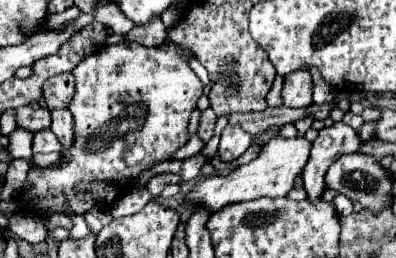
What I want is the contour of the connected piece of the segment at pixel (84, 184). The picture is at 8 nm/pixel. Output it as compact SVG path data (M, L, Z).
M119 43L119 45L107 45L107 47L101 47L97 53L93 53L93 57L87 57L85 61L81 61L81 65L77 65L77 69L73 69L73 75L75 75L75 81L77 81L77 91L73 95L73 101L69 103L69 111L73 113L73 119L75 119L75 141L73 145L61 153L61 161L57 167L31 167L29 175L27 175L27 183L21 187L21 191L17 193L17 203L21 207L21 211L27 211L27 205L31 209L37 209L35 213L39 215L51 215L51 213L73 213L73 215L85 215L87 211L91 211L93 207L111 207L113 205L113 199L117 199L125 187L129 185L131 179L139 177L145 169L151 169L153 165L157 163L163 163L163 161L171 161L173 159L173 153L183 147L187 141L189 141L189 135L187 135L187 125L189 125L189 115L191 111L195 109L197 105L197 99L203 95L203 83L199 81L199 77L189 69L187 61L185 61L185 55L191 55L187 49L181 49L179 45L175 43L165 43L161 47L143 47L139 43Z

